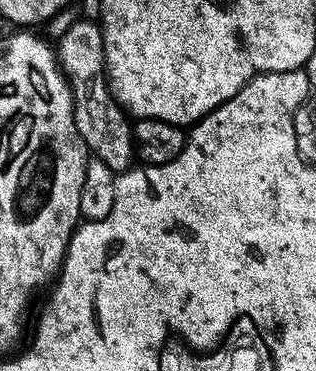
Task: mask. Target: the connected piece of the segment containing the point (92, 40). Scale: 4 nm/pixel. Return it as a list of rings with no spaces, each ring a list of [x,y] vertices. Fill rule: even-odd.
[[[99,21],[76,22],[66,27],[60,46],[58,42],[58,57],[63,69],[70,75],[70,85],[74,91],[76,131],[88,145],[89,151],[114,171],[133,169],[138,158],[134,122],[110,85],[104,57],[104,32]]]

